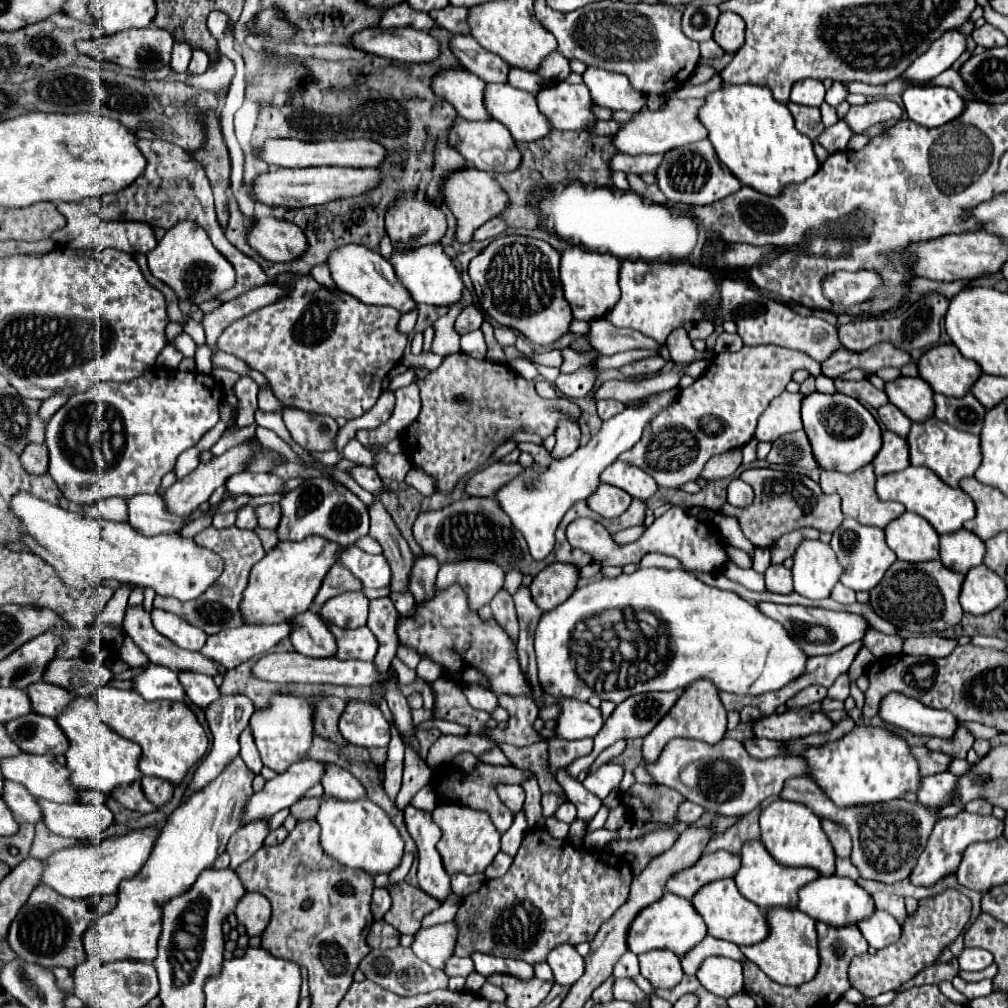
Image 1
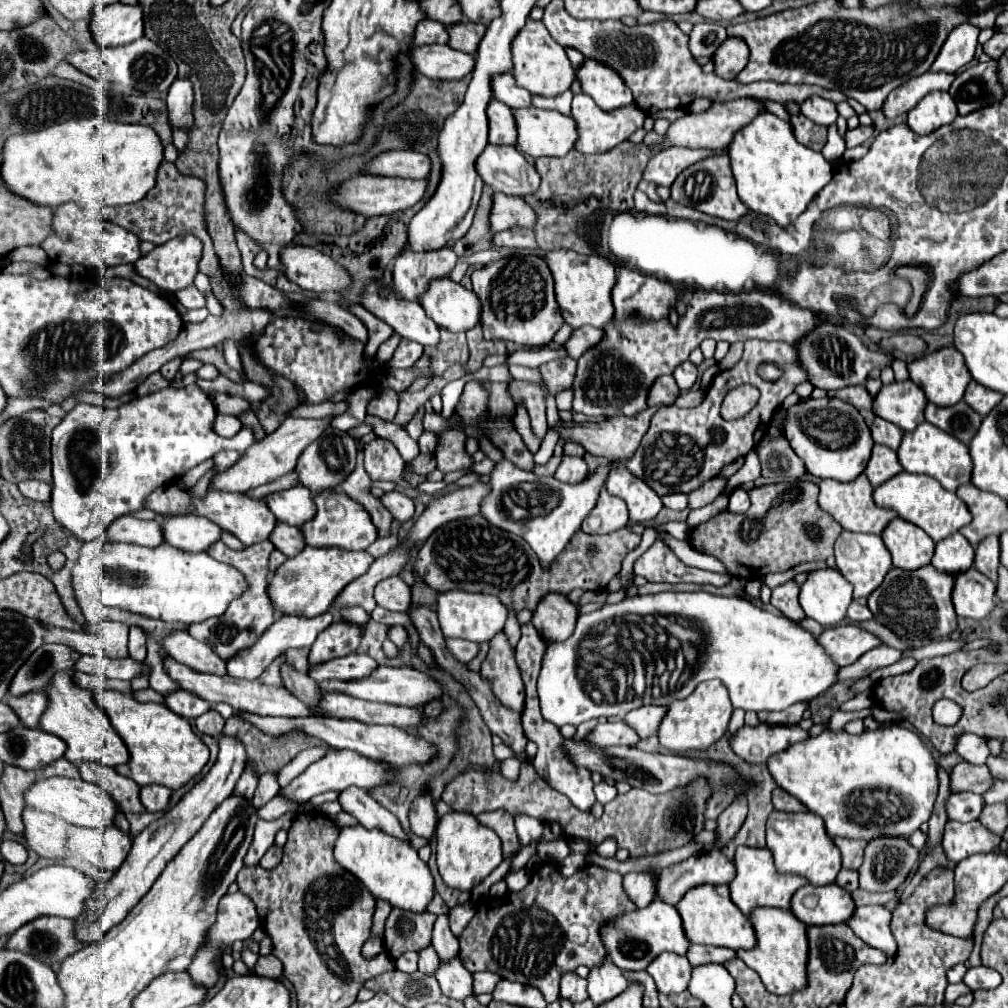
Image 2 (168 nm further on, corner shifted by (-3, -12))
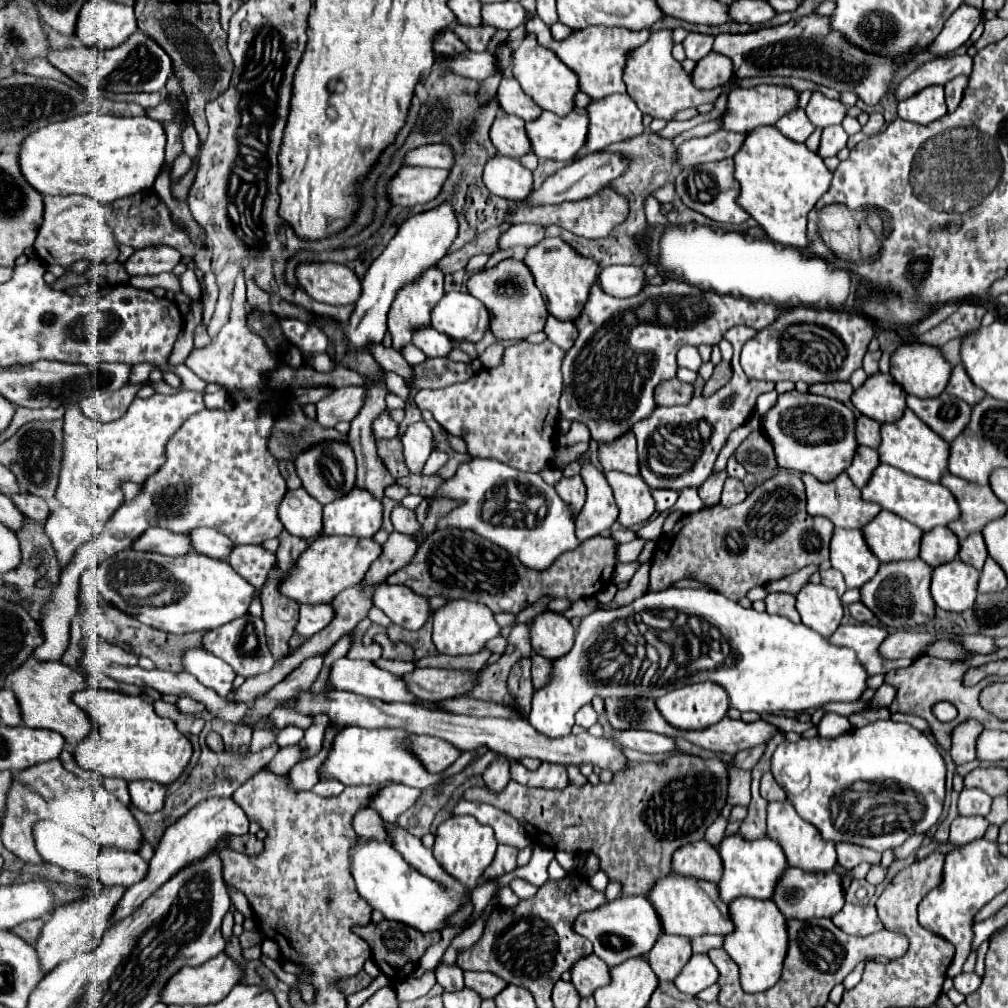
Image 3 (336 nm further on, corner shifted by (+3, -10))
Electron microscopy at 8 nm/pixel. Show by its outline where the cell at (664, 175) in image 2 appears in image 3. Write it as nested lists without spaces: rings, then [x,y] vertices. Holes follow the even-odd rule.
[[[714,132],[706,138],[692,138],[678,146],[678,162],[682,166],[694,166],[702,162],[714,162],[722,158],[730,158],[740,150],[744,142],[742,132]]]

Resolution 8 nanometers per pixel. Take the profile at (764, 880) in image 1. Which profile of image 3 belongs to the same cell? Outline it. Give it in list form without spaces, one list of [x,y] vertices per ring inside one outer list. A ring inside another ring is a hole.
[[[734,834],[734,836],[726,836],[720,846],[718,846],[720,858],[722,858],[722,878],[718,882],[718,890],[720,890],[720,898],[728,904],[738,896],[750,896],[750,898],[760,898],[760,900],[768,900],[774,892],[774,886],[780,878],[780,874],[786,868],[786,856],[780,848],[780,844],[768,836],[760,838],[760,840],[744,840],[742,836]]]

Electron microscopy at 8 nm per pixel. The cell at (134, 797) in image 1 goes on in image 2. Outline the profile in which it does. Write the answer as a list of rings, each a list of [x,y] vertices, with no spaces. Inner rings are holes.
[[[84,762],[78,766],[78,770],[82,780],[102,786],[114,798],[122,812],[146,812],[140,802],[140,786],[132,778],[116,774],[116,770],[100,766],[96,762]]]

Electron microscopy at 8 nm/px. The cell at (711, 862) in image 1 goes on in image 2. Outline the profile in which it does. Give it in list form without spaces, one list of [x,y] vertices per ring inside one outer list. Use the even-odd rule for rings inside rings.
[[[706,852],[690,856],[684,862],[668,866],[658,876],[658,898],[668,904],[678,904],[686,890],[700,884],[728,884],[734,880],[734,864],[722,852]]]

